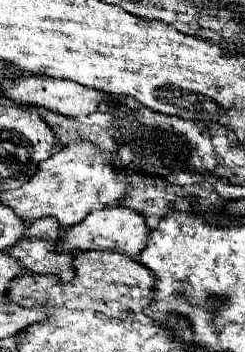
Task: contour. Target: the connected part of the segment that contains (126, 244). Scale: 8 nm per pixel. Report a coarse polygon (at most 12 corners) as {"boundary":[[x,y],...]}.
{"boundary":[[120,204],[66,228],[62,250],[138,256],[146,218]]}

